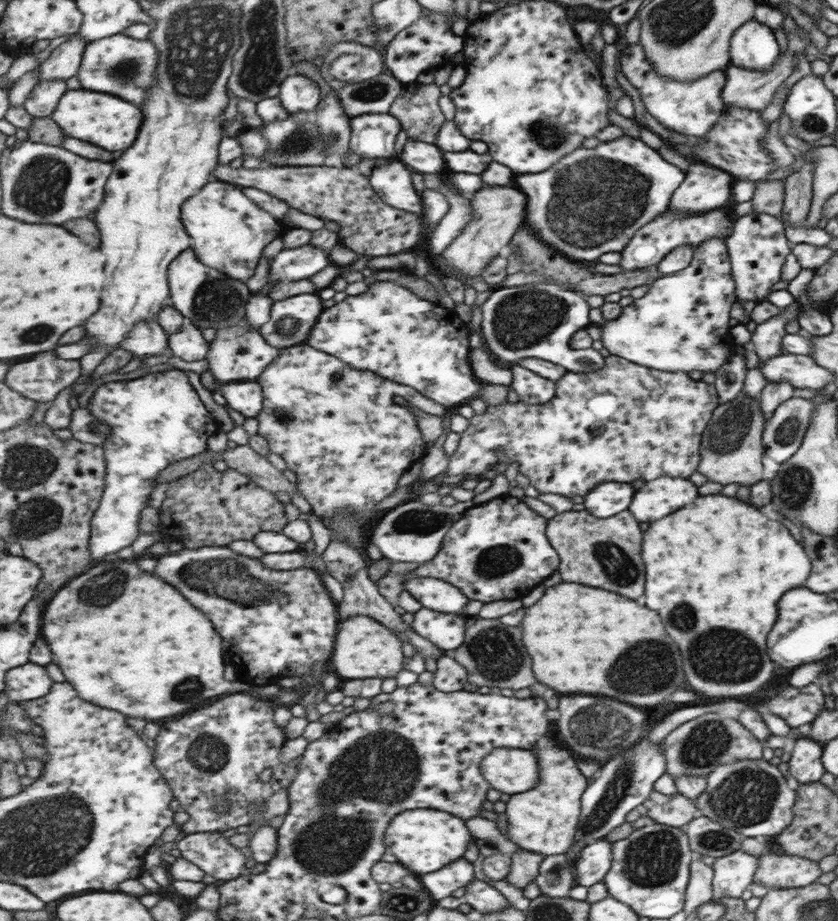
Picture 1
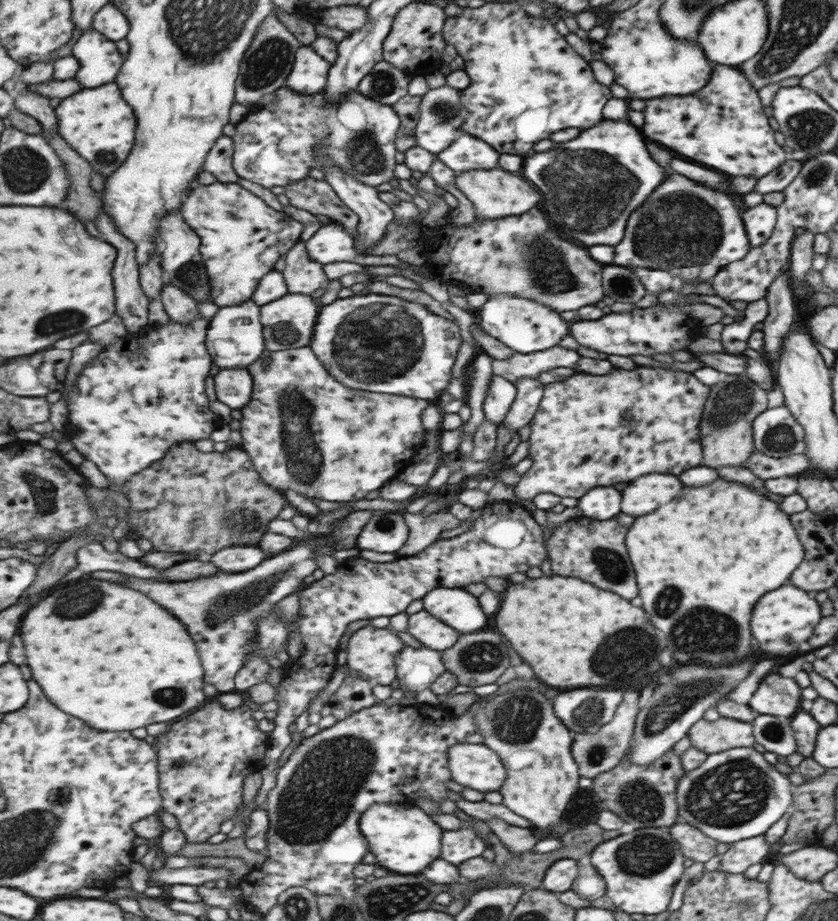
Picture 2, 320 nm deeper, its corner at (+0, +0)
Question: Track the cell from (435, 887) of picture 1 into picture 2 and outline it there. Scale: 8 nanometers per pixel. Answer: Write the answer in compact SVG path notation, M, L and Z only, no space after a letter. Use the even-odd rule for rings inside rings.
M469 817L467 820L460 820L458 829L443 831L440 856L453 867L469 861L470 858L479 857L486 848L487 844L471 827L477 821L476 818Z

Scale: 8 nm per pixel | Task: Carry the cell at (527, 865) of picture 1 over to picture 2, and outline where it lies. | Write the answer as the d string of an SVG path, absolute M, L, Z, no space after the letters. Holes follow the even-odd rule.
M487 819L485 824L490 828L490 832L502 842L509 854L525 852L525 850L533 848L533 845L538 841L538 837L533 834L530 828L511 826L499 819Z

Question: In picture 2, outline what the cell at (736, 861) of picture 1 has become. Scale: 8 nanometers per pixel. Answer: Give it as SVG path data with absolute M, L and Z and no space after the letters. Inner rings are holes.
M763 835L730 843L729 848L720 854L718 870L731 874L742 874L750 864L761 862L769 846L770 844L765 841Z

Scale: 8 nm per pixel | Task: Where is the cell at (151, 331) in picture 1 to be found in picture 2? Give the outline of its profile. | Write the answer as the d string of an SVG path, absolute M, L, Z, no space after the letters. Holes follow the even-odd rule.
M105 206L98 214L95 224L103 234L103 238L107 242L111 242L115 248L119 248L119 258L117 258L117 266L115 266L115 288L117 288L117 298L119 298L117 312L124 318L127 333L136 333L143 327L149 326L149 304L151 304L150 298L140 283L140 264L136 260L137 245L122 232L119 232L118 224L111 215L108 215Z

